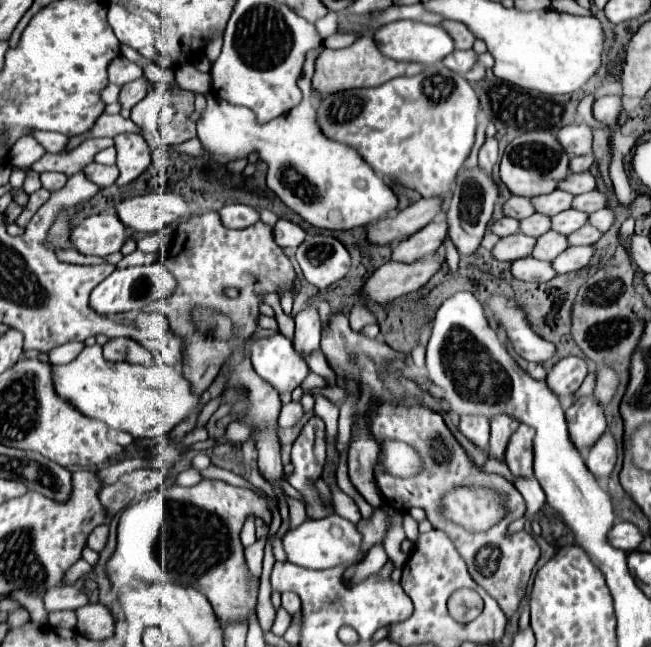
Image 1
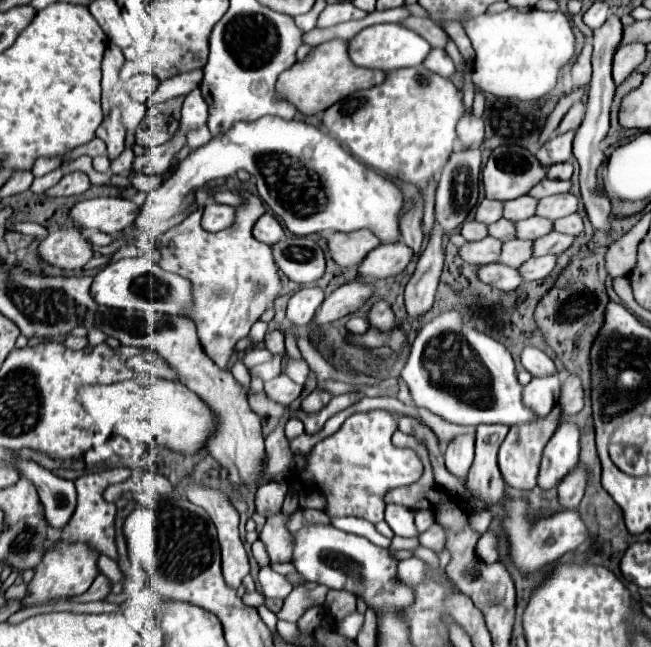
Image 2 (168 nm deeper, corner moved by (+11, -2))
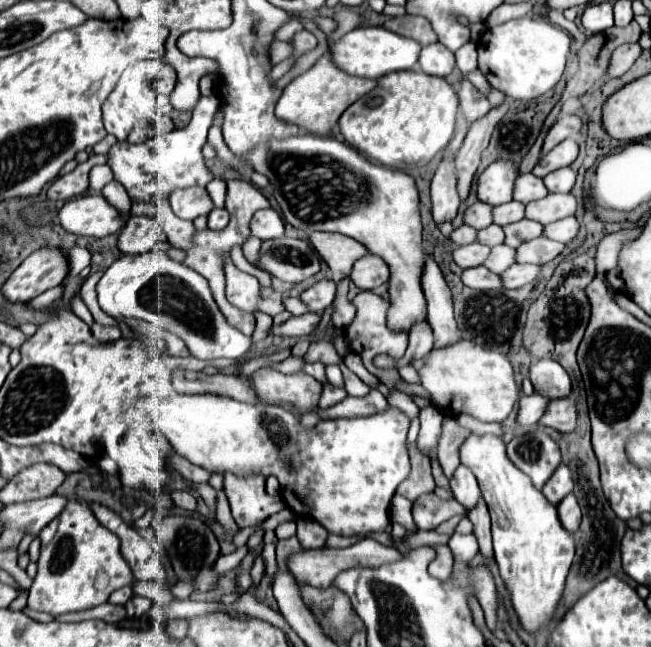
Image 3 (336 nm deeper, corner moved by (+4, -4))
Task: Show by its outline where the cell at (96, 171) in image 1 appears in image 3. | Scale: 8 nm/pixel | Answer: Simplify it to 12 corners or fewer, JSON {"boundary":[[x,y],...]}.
{"boundary":[[92,154],[73,172],[53,180],[49,200],[71,200],[85,194],[93,166],[107,161]]}

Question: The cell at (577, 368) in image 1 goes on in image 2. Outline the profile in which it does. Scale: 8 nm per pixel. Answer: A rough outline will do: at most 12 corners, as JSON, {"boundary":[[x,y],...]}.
{"boundary":[[560,374],[532,378],[524,402],[544,418],[560,398]]}

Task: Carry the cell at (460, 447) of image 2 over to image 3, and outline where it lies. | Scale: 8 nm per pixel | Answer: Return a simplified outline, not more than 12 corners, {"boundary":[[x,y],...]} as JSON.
{"boundary":[[459,466],[451,478],[455,500],[473,510],[481,500],[477,480]]}

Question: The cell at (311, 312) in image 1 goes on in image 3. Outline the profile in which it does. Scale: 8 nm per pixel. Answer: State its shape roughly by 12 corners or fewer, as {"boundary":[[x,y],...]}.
{"boundary":[[331,278],[315,282],[301,294],[311,312],[323,312],[335,298]]}

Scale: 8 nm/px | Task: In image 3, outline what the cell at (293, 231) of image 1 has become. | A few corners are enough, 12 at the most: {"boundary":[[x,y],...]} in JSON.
{"boundary":[[273,208],[257,210],[251,234],[281,238],[283,220]]}

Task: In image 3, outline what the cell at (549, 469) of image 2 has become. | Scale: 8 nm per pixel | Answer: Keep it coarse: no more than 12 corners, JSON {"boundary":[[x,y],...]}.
{"boundary":[[561,464],[543,494],[559,504],[573,492],[571,470]]}

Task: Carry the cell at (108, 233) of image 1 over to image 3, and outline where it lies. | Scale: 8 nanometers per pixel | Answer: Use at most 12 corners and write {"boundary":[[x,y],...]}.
{"boundary":[[39,248],[1,286],[27,302],[67,276],[59,248]]}

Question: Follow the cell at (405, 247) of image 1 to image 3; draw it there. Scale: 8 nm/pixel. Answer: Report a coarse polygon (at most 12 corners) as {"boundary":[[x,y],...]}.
{"boundary":[[367,254],[353,264],[351,280],[373,290],[389,280],[379,256]]}

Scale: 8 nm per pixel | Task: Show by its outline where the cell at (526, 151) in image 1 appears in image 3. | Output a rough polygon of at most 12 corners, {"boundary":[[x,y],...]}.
{"boundary":[[497,160],[477,178],[477,198],[511,200],[517,164]]}

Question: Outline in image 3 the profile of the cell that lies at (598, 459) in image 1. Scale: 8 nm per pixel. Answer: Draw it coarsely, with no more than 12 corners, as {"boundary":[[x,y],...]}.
{"boundary":[[573,494],[557,506],[559,522],[567,532],[579,528],[581,510]]}

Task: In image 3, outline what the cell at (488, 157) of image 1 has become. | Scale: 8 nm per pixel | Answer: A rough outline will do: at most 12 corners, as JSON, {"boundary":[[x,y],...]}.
{"boundary":[[469,80],[457,84],[463,116],[473,122],[491,108]]}

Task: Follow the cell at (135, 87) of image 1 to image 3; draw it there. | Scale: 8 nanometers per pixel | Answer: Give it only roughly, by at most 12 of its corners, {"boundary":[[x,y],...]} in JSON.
{"boundary":[[163,64],[153,82],[157,94],[173,92],[177,84],[173,66]]}

